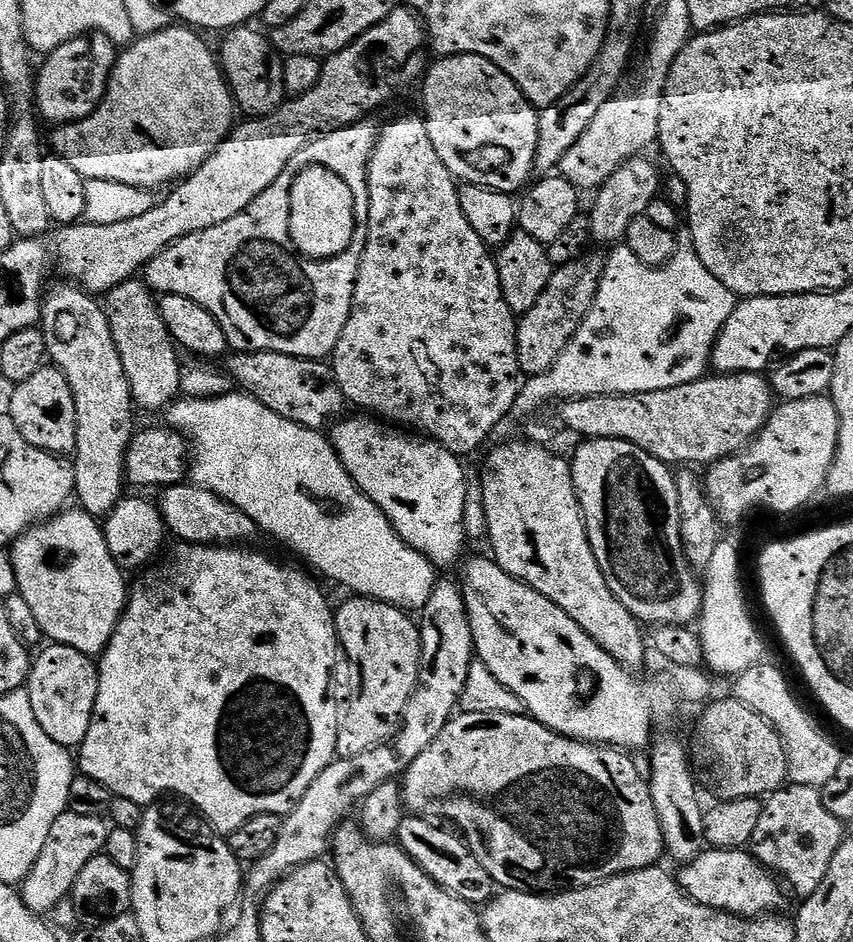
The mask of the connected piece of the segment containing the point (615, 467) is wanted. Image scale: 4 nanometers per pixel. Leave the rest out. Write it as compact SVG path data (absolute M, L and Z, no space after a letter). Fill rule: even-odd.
M591 438L577 446L576 453L570 456L570 467L594 558L622 606L626 606L626 610L630 610L637 620L648 626L691 625L699 617L704 590L698 576L692 573L695 572L693 565L689 564L681 548L678 490L673 469L625 440Z

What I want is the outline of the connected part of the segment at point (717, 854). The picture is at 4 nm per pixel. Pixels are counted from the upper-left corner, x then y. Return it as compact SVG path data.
M708 846L693 860L681 863L679 868L678 883L680 889L694 902L698 902L702 906L710 906L719 912L729 912L731 916L755 918L775 913L784 904L785 889L782 887L781 881L767 868L761 866L751 851L744 848L713 848Z

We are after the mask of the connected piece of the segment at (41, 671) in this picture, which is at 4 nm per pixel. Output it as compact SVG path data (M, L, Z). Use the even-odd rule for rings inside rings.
M55 642L47 645L49 648L40 657L33 659L26 681L26 691L30 698L30 706L34 710L34 718L38 718L38 726L46 730L48 737L69 750L79 749L80 743L86 738L86 730L90 730L92 711L96 705L98 694L98 664L95 659L65 644Z

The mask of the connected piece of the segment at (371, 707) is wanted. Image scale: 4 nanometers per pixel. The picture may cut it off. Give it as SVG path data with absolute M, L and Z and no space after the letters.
M353 595L352 600L345 602L341 608L337 607L334 612L334 619L336 621L336 634L339 643L348 651L348 656L354 663L360 667L360 697L353 702L348 708L348 713L343 713L342 719L339 721L336 729L336 754L337 757L343 758L345 756L356 756L359 752L365 752L368 748L375 748L378 744L383 744L385 741L392 739L393 733L396 732L398 725L401 722L401 716L404 713L404 707L410 697L412 691L415 690L416 683L419 680L419 666L420 666L420 629L417 621L402 607L396 607L393 604L385 604L380 600L369 600L367 596Z

